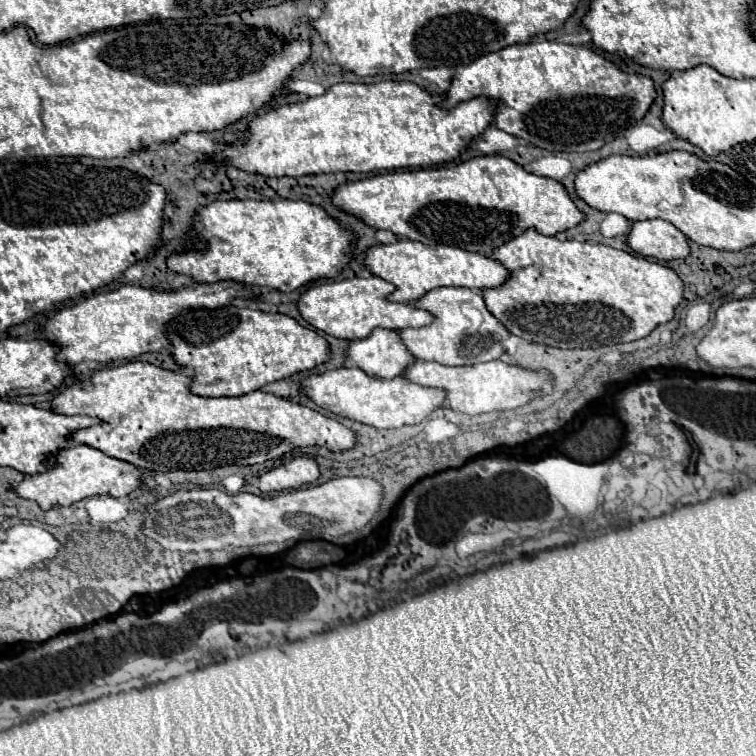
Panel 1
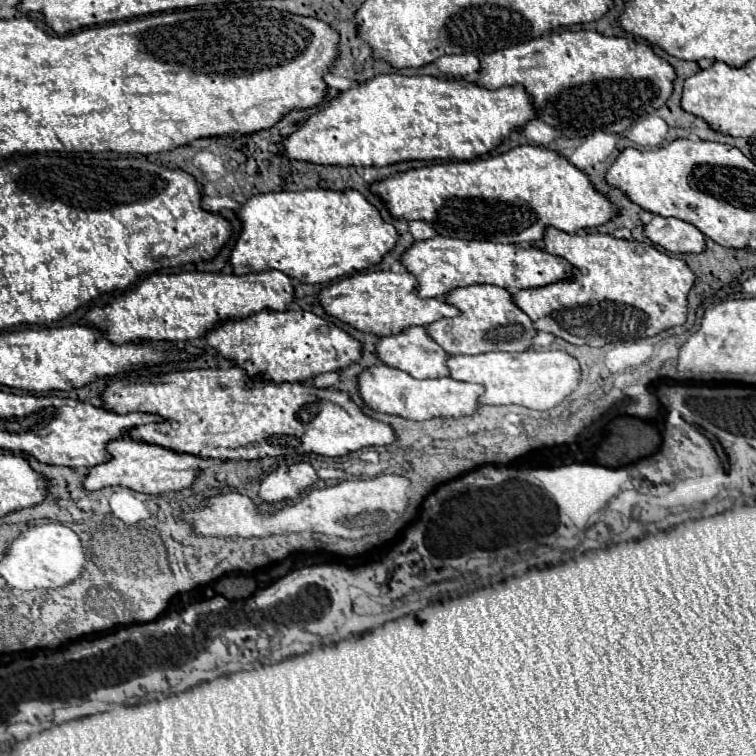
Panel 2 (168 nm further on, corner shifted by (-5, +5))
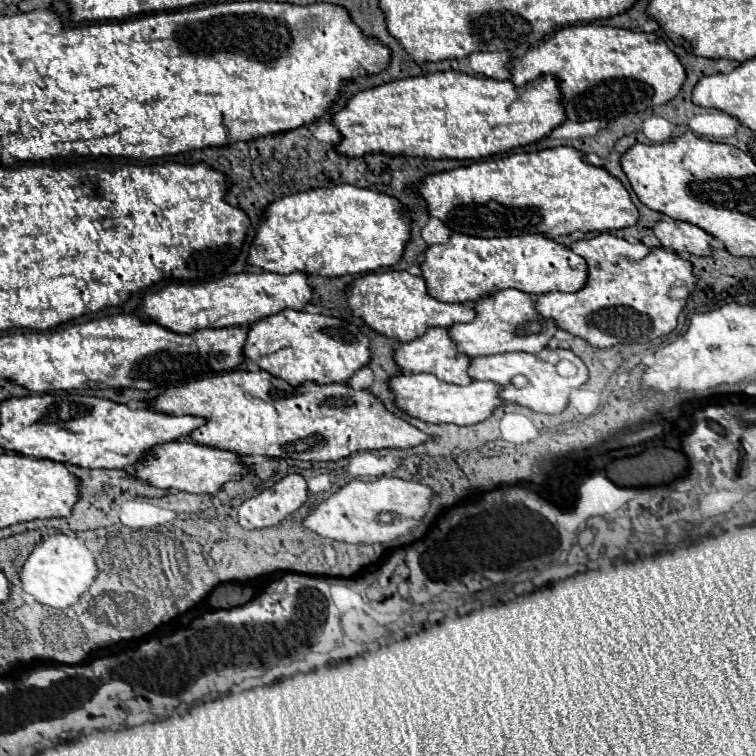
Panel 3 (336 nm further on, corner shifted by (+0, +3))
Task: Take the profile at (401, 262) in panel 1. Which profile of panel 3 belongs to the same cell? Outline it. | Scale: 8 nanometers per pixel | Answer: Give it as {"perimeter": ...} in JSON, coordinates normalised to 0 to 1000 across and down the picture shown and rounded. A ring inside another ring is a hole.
{"perimeter":[[[598,310],[590,323],[566,325],[558,347],[558,368],[563,370],[566,389],[585,399],[627,399],[640,389],[651,389],[667,381],[683,381],[696,389],[720,389],[720,386],[762,386],[775,373],[775,349],[772,341],[762,339],[746,323],[738,323],[714,310],[693,310],[693,312],[672,312],[672,315],[624,315],[614,310]]]}

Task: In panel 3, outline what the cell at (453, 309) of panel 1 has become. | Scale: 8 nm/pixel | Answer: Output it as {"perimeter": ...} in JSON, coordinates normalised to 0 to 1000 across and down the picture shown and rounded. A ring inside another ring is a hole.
{"perimeter":[[[672,381],[651,389],[640,389],[627,397],[630,421],[622,429],[601,429],[593,434],[593,444],[598,447],[606,468],[614,471],[640,471],[640,468],[661,468],[661,466],[714,466],[725,450],[738,437],[730,423],[714,418],[706,407],[706,397],[688,384]]]}

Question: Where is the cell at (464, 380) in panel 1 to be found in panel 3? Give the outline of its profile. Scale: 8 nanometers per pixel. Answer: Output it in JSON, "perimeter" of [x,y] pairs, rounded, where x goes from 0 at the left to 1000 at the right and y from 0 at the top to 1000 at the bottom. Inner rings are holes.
{"perimeter":[[[738,463],[738,476],[746,474],[746,495],[738,492],[738,481],[733,481],[725,471],[725,479],[717,476],[709,468],[698,468],[698,466],[677,466],[677,468],[651,468],[651,471],[630,471],[622,476],[619,484],[619,497],[624,503],[648,503],[656,511],[661,511],[661,529],[667,532],[680,532],[688,534],[693,540],[701,540],[706,545],[720,545],[720,548],[741,548],[749,534],[751,534],[751,524],[759,513],[770,511],[778,503],[778,487],[772,484],[772,479],[757,468],[754,463]],[[690,495],[698,503],[698,513],[683,513],[677,511],[677,500]]]}

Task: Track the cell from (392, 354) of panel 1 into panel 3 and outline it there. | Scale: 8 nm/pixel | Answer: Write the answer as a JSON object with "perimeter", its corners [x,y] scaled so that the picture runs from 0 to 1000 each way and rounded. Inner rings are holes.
{"perimeter":[[[566,434],[563,442],[553,444],[545,452],[534,452],[534,455],[524,455],[521,468],[519,468],[521,479],[526,481],[526,487],[537,495],[556,495],[556,492],[569,492],[574,495],[579,503],[587,505],[598,505],[598,508],[622,508],[622,497],[616,495],[616,487],[622,481],[622,471],[611,471],[603,466],[603,458],[598,455],[598,450],[593,447],[590,434]]]}

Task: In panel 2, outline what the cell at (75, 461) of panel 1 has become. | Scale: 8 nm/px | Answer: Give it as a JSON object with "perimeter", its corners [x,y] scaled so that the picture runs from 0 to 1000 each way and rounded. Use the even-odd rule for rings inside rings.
{"perimeter":[[[176,579],[149,582],[142,590],[142,595],[147,598],[149,608],[120,619],[120,624],[112,632],[115,648],[134,648],[139,643],[168,643],[179,651],[194,651],[194,653],[234,651],[234,648],[253,646],[269,616],[269,606],[263,606],[263,603],[245,601],[245,598],[229,598],[229,595],[213,593],[208,587],[181,585]]]}

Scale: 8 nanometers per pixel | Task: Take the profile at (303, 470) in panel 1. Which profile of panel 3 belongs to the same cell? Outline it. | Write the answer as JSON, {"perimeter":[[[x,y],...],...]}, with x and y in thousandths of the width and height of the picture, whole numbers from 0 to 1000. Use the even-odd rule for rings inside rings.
{"perimeter":[[[386,624],[378,627],[360,646],[323,661],[315,669],[315,690],[320,698],[352,698],[365,696],[378,683],[392,677],[407,659],[407,646],[402,630]]]}

